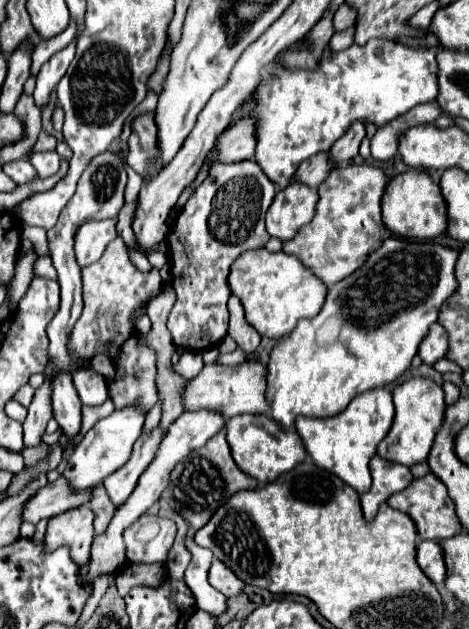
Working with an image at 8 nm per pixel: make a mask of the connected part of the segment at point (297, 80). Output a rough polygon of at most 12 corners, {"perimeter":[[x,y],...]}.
{"perimeter":[[376,38],[262,80],[254,160],[286,188],[356,120],[436,100],[436,48]]}

